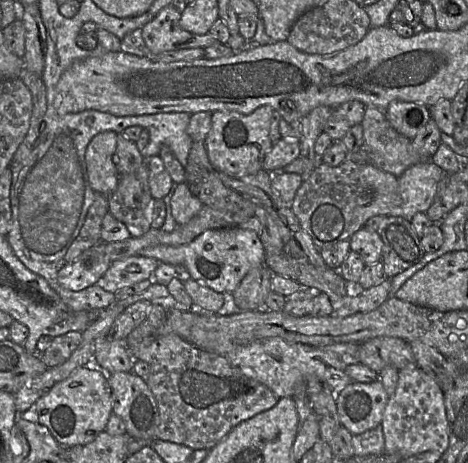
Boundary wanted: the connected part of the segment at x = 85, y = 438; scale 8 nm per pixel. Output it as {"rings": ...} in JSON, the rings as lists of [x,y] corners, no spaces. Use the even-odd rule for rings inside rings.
{"rings":[[[81,366],[39,398],[23,418],[46,426],[60,444],[73,447],[92,442],[106,429],[112,413],[113,397],[108,374],[97,367]]]}

